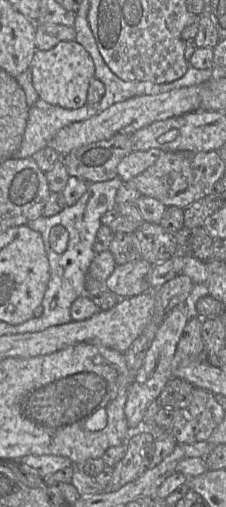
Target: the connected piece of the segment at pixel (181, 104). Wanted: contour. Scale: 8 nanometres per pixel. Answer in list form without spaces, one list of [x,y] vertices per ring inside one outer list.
[[[194,85],[155,95],[134,96],[125,101],[115,103],[98,115],[60,129],[49,141],[47,147],[54,149],[60,157],[65,157],[74,149],[110,139],[116,134],[134,134],[136,131],[154,122],[200,110],[200,92],[203,88],[205,88],[205,85]]]

